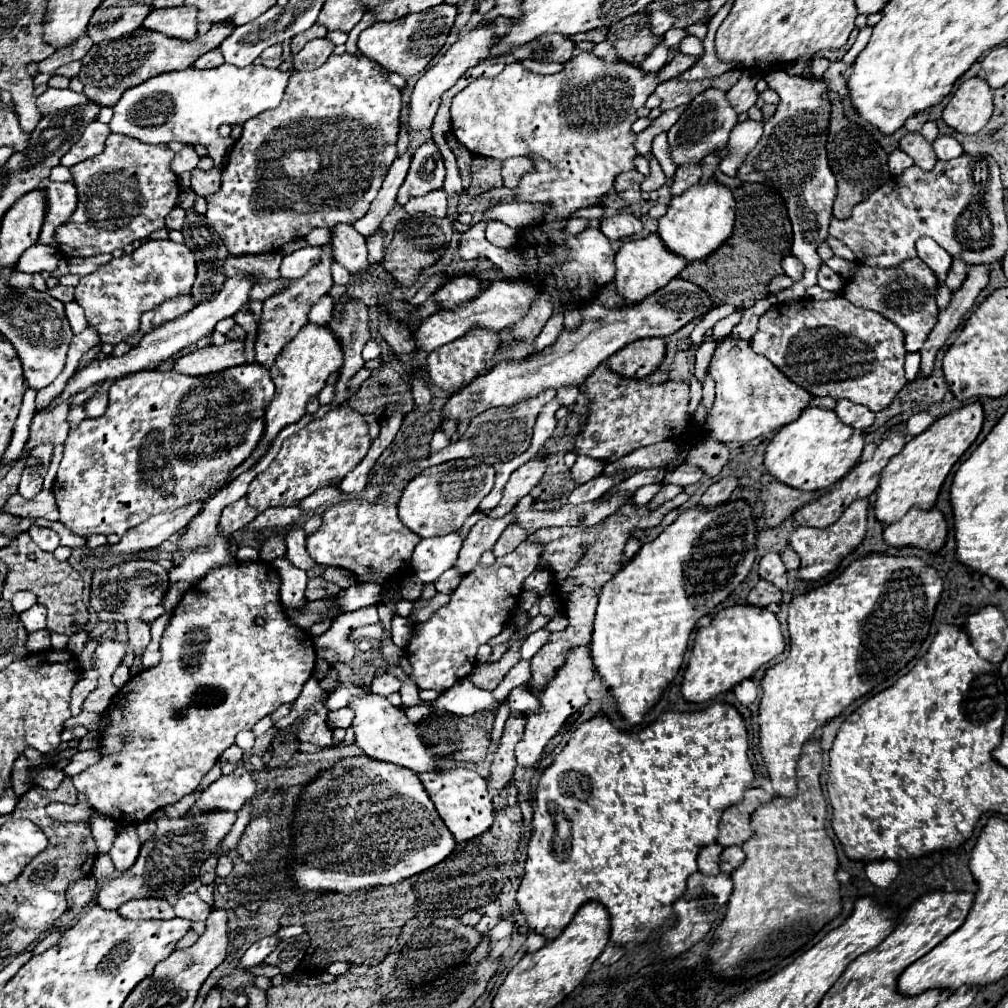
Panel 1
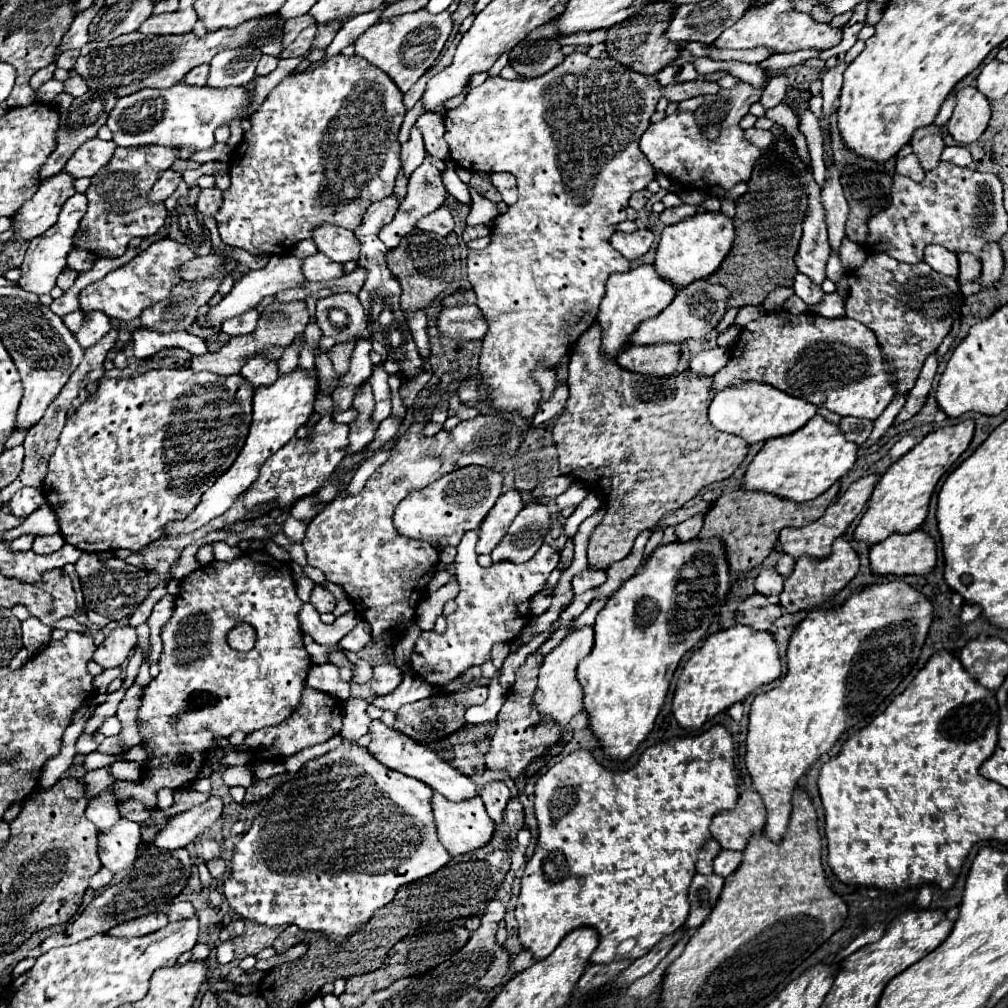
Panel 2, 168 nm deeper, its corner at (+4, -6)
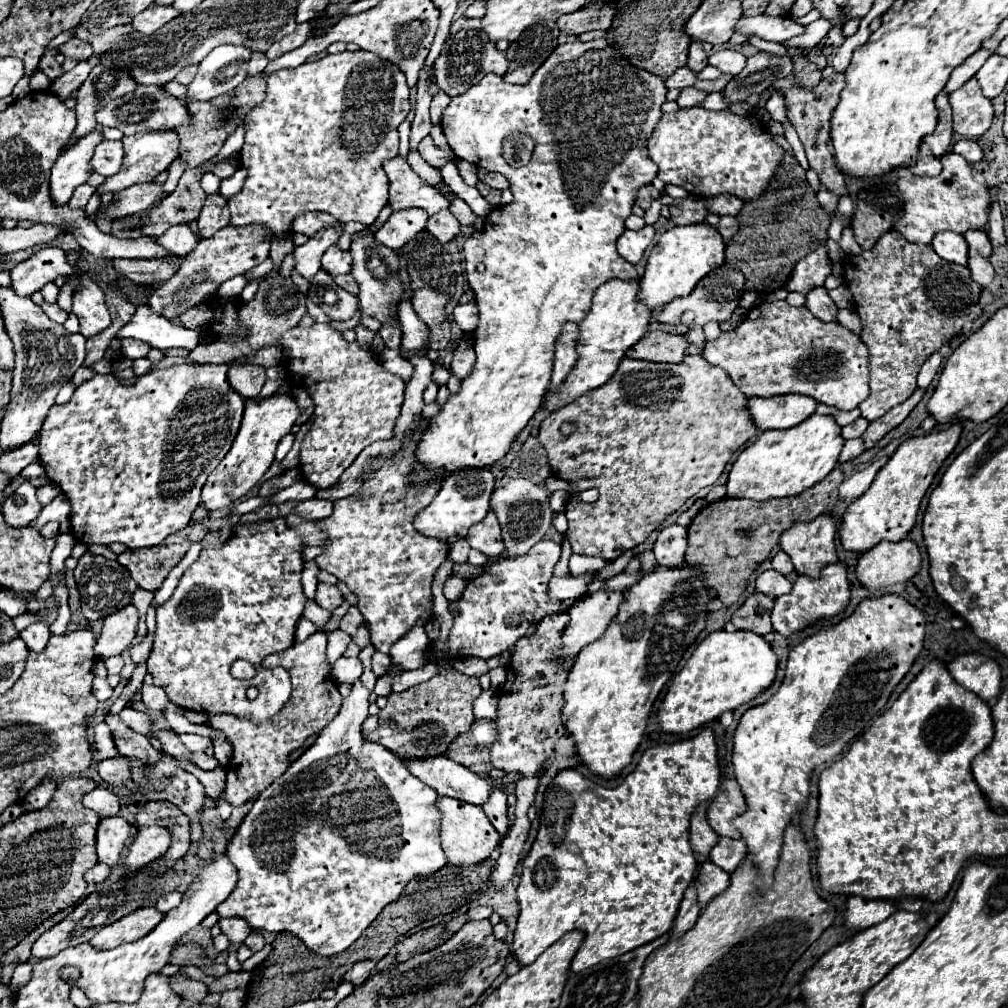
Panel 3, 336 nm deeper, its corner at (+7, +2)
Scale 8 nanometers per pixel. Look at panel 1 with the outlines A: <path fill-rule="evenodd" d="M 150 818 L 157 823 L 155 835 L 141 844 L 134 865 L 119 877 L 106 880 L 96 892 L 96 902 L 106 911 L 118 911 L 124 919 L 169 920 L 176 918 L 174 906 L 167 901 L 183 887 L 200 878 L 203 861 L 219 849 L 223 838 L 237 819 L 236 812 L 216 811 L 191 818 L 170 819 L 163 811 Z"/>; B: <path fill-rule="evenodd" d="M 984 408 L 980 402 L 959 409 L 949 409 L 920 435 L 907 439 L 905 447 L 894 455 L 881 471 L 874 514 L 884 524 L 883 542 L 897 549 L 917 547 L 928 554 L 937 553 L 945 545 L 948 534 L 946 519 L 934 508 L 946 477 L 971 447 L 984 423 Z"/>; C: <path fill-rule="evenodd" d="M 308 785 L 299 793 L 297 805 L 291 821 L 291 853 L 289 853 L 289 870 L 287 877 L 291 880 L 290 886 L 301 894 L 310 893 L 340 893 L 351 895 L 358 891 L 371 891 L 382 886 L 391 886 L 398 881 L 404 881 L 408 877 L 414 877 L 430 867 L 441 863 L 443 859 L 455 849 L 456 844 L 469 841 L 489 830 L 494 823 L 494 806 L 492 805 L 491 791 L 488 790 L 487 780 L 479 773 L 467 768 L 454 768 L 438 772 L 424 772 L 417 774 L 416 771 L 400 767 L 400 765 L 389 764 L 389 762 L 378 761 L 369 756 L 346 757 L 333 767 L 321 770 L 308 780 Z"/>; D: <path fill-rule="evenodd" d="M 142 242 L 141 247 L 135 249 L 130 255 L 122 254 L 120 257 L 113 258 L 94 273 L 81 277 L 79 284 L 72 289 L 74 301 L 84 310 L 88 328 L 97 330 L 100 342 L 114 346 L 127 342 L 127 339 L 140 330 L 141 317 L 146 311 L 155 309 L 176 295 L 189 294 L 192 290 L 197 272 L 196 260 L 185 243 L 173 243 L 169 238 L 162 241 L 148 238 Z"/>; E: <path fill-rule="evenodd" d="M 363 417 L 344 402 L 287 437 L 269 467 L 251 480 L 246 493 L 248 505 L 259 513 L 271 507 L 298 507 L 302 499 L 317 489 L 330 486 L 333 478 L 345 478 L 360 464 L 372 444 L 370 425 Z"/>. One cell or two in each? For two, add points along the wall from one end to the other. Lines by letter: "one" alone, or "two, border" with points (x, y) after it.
A: two, border (166, 900), (153, 897), (135, 898), (127, 900), (117, 910)
B: two, border (934, 508), (923, 510), (913, 506), (901, 518), (885, 527)
C: two, border (419, 774), (418, 777), (430, 801), (456, 843)
D: one
E: one

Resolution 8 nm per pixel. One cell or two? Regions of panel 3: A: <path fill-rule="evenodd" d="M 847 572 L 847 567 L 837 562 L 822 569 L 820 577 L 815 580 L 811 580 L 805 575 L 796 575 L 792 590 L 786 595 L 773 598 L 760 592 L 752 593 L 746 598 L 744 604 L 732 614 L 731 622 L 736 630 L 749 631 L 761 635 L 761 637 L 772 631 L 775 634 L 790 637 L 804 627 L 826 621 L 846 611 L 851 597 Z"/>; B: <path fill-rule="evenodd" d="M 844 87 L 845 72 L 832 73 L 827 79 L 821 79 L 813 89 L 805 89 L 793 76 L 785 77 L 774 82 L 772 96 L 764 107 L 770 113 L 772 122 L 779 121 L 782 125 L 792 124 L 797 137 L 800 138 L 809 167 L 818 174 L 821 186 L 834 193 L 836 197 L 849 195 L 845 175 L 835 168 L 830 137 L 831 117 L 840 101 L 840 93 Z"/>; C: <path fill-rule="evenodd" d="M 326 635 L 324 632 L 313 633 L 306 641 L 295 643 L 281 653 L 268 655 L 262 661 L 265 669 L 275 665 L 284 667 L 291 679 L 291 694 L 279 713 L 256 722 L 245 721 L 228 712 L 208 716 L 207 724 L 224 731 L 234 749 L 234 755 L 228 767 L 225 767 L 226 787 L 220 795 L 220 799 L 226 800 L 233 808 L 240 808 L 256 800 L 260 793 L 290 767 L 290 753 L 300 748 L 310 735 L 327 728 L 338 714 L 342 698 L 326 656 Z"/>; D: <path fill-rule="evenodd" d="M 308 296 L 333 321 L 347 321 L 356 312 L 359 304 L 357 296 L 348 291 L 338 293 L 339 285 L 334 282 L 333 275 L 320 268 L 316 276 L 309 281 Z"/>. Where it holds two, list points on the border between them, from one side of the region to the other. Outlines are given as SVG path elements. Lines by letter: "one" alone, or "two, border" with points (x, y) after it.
A: two, border (775, 598), (770, 613), (770, 622), (773, 630)
B: two, border (773, 90), (775, 89), (783, 98), (785, 117), (789, 122)
C: one
D: one

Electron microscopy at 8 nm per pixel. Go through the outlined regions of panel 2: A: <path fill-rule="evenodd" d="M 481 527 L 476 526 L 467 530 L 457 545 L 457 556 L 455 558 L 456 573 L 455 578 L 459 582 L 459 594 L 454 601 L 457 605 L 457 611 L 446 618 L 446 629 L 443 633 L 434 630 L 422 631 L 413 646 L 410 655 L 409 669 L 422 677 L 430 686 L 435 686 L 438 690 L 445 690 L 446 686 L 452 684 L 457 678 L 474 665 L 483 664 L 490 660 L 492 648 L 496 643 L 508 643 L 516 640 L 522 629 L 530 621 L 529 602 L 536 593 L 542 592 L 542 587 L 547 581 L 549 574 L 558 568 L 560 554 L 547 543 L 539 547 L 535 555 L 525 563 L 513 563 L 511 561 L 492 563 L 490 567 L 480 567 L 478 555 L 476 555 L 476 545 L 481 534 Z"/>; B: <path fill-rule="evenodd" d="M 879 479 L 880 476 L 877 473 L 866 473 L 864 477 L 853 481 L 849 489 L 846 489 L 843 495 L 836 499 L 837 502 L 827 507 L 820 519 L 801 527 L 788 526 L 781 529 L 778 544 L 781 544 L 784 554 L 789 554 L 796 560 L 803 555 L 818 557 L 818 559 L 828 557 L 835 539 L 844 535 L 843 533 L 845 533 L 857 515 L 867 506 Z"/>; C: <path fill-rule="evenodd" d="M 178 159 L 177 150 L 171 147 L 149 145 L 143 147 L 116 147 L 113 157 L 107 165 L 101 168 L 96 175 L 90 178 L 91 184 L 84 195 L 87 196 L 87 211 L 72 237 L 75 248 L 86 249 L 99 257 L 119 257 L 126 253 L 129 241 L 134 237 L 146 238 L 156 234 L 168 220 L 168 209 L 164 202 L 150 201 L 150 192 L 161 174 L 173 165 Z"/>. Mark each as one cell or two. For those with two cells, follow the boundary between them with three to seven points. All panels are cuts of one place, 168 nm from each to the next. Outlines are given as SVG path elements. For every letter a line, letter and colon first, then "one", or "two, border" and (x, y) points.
A: one
B: one
C: one

